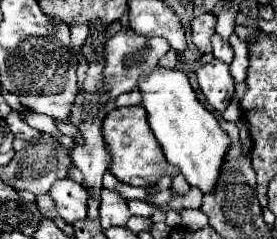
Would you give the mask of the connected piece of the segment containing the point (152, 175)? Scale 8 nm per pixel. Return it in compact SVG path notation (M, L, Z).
M141 105L135 107L121 107L113 109L103 119L103 141L107 151L111 153L109 171L123 183L135 185L135 187L147 187L157 183L163 175L177 175L179 171L171 167L161 151L161 145L149 131L149 123L145 119L145 109Z

